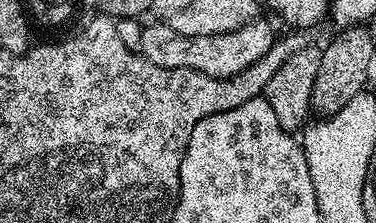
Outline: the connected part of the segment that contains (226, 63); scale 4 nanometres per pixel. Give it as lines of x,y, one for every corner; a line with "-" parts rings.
258,17
255,21
243,25
243,29
235,29
231,33
205,37
178,35
161,22
154,27
142,26
140,54
144,55
147,61
160,67
195,69
199,73
207,73
207,77
229,79
255,65
255,61
259,61
259,57
263,57
267,49
271,49
274,38
273,27
265,17

